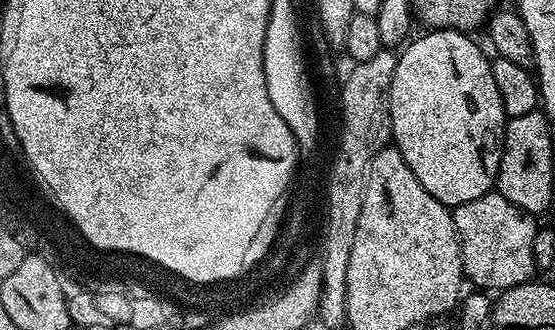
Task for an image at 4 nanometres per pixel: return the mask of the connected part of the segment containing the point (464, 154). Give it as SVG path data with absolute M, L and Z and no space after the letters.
M429 29L425 31L422 37L416 37L414 36L400 50L397 66L395 67L395 75L391 75L391 87L389 88L389 118L393 128L391 141L403 155L407 167L411 167L415 179L419 179L419 183L423 183L423 187L427 192L435 199L439 199L439 203L450 207L471 203L471 199L479 199L484 193L490 192L496 186L497 172L501 162L501 148L505 138L505 122L507 118L503 107L503 99L499 99L499 87L495 87L493 66L490 58L485 58L484 51L469 38L472 36L468 32L459 29Z

